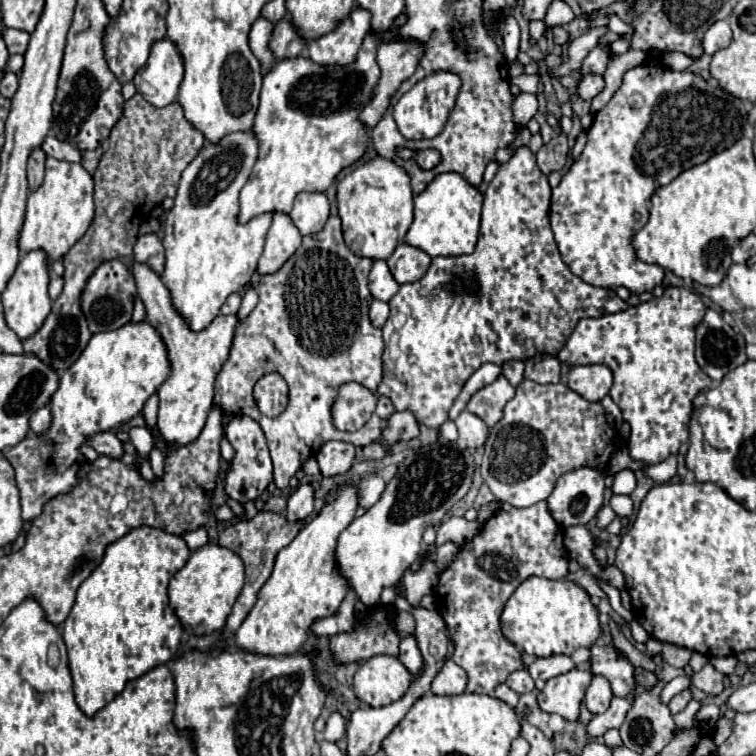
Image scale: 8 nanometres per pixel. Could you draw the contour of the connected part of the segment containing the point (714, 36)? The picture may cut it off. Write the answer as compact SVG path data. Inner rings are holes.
M723 19L723 21L715 21L715 23L707 29L707 33L705 33L705 37L703 37L703 51L709 53L709 55L713 55L715 51L725 49L729 43L731 43L729 23L727 23L725 19Z

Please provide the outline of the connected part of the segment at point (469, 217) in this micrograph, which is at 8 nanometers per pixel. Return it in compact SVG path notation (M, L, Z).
M441 173L427 185L427 189L413 199L413 223L405 235L405 243L423 249L429 257L473 253L479 237L483 193L459 173Z

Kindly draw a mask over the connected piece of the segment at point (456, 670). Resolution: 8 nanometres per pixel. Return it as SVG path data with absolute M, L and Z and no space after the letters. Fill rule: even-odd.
M447 659L441 671L435 675L435 681L431 683L431 693L435 695L459 695L465 693L467 685L467 673L455 665L455 661Z

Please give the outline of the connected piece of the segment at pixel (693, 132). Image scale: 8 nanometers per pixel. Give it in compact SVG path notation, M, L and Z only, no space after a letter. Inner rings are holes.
M655 61L629 69L611 101L595 113L583 153L573 161L569 171L561 177L561 183L551 193L551 229L567 267L589 285L605 289L627 287L633 295L653 291L655 285L661 285L665 269L637 259L631 245L633 235L647 223L653 191L671 183L683 169L705 163L711 155L731 147L741 139L745 121L745 103L731 97L727 91L709 85L697 73L673 71Z

